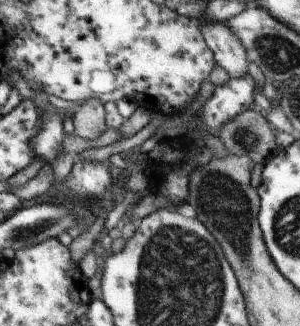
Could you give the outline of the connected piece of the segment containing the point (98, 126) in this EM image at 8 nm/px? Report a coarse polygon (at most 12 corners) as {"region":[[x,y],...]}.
{"region":[[88,102],[73,114],[75,134],[94,140],[108,130],[104,104]]}

